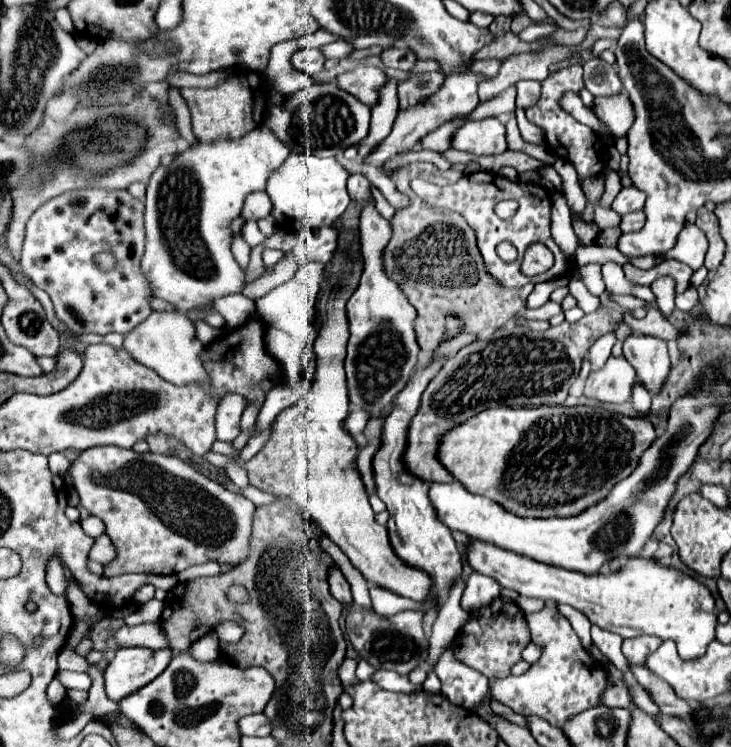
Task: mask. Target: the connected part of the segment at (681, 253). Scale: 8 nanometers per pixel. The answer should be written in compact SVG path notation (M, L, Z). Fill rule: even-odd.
M687 224L681 230L681 236L677 238L675 248L669 250L665 258L675 258L693 270L699 270L703 266L705 252L707 252L707 238L703 236L701 228L697 228L695 224Z

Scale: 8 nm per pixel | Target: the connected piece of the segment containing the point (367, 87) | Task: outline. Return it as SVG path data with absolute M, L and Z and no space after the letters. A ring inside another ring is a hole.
M361 66L337 76L337 84L367 106L377 104L379 90L385 86L385 80L387 80L387 74L377 66Z

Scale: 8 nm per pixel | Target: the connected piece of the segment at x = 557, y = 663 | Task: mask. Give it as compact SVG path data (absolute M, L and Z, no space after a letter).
M545 606L543 610L529 614L527 624L531 630L531 642L543 648L541 658L523 676L495 680L495 686L491 686L491 694L493 700L508 706L517 714L541 716L549 724L561 728L569 718L599 704L599 696L607 684L607 676L603 668L593 662L587 650L583 650L569 620L557 608Z

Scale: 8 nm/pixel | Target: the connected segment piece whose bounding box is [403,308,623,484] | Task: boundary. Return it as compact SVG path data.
M599 308L593 314L585 314L579 322L569 324L563 322L559 326L553 326L545 332L531 332L527 328L519 326L503 326L495 330L487 338L477 338L469 346L461 348L455 356L445 360L445 366L439 370L439 374L429 382L427 390L421 396L421 406L417 414L413 416L409 428L407 428L407 446L403 452L403 464L409 474L423 482L451 482L453 476L437 462L437 442L441 432L447 432L449 428L465 422L465 418L479 414L487 406L557 406L563 404L569 392L571 382L581 370L581 362L585 352L595 344L595 340L607 332L614 332L618 324L622 323L623 313L611 308Z

